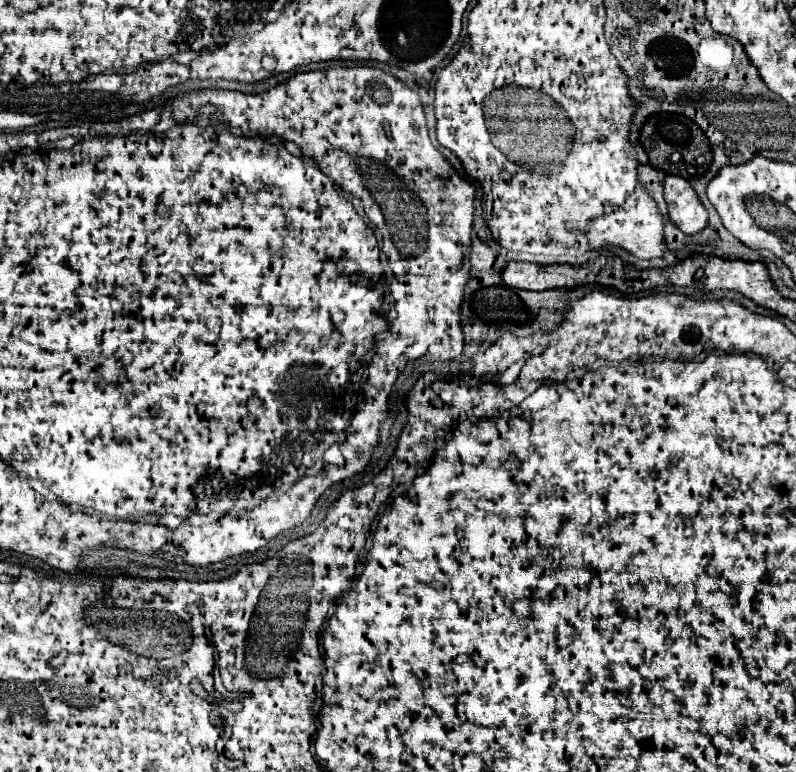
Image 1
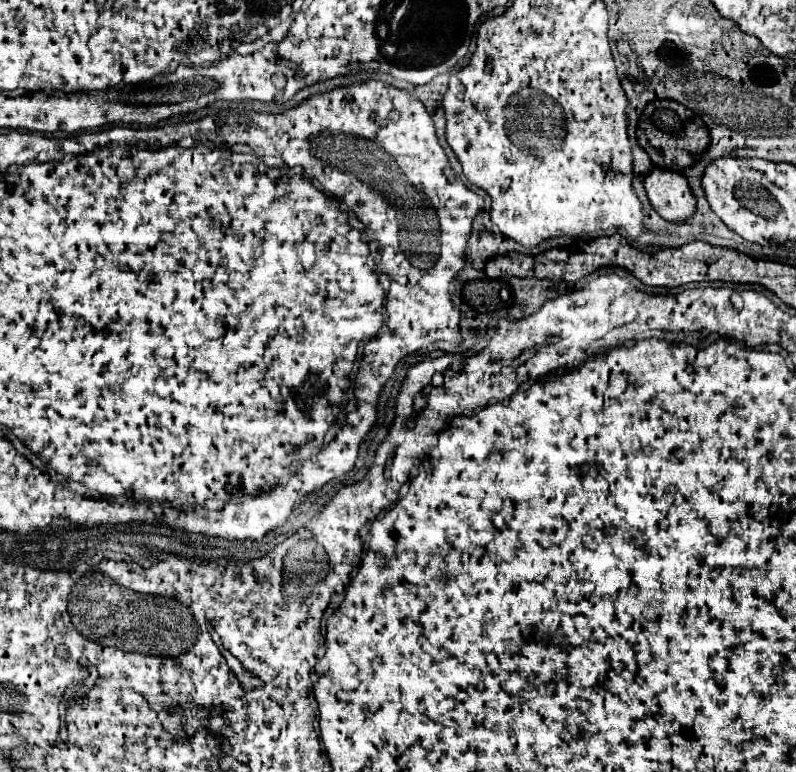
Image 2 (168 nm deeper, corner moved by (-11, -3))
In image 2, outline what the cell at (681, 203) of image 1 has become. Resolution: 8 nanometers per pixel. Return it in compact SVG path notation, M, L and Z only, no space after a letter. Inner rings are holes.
M652 167L644 175L644 189L654 211L668 221L686 221L694 215L696 199L680 171Z

